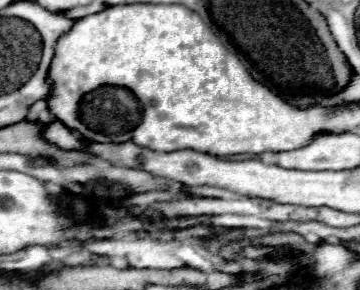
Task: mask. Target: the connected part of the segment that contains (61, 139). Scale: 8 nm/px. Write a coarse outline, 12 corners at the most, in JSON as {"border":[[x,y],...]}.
{"border":[[53,121],[43,137],[59,149],[81,149],[83,143],[61,123]]}

